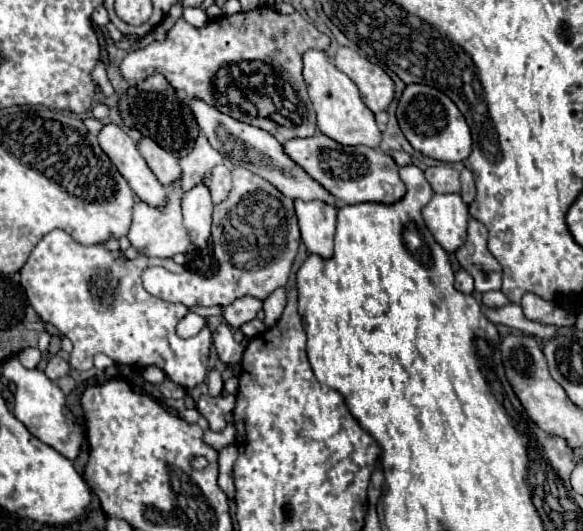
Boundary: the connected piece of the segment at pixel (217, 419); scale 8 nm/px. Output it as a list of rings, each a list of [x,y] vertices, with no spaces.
[[[202,395],[196,403],[196,409],[208,419],[210,429],[212,431],[222,431],[226,427],[226,411],[232,411],[236,403],[234,395],[228,397],[210,397],[210,395]]]

